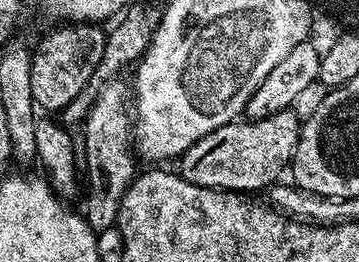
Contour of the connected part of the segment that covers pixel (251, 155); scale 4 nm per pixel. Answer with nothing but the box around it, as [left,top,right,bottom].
[177,109,300,193]

